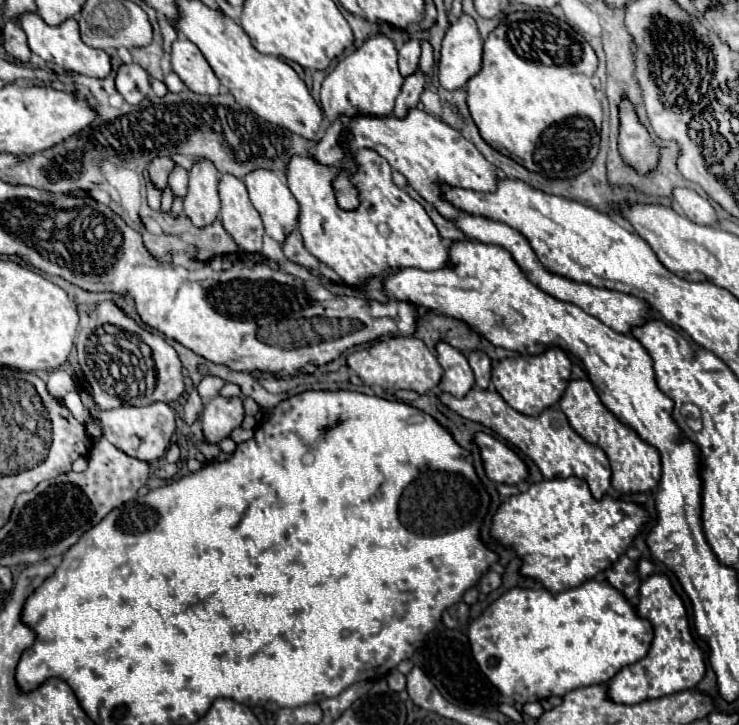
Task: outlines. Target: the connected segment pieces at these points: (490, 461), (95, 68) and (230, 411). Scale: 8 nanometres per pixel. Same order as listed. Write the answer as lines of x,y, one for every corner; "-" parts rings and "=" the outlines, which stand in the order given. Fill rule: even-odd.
477,432
473,442
479,446
479,454
489,480
497,484
521,484
521,480
527,478
527,466
507,444
485,432
=
23,14
21,16
21,28
27,34
29,48
33,50
33,54
43,58
45,62
53,62
53,64
57,64
59,68
63,68
67,72
85,74
85,76
91,76
91,78
109,76
109,72
111,72
111,56
105,50
95,50
95,48
87,46
81,40
77,20
71,18
71,20
67,20
67,22
59,24
59,26
49,26
37,14
=
215,396
211,402
205,404
205,410
201,414
203,422
203,434
209,444
219,444
223,438
227,438
237,426
243,422
243,402
241,398
223,398

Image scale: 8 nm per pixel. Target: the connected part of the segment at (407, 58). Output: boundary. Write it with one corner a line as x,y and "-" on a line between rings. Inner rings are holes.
409,40
409,42
403,44
403,48
399,50
399,72
401,72
403,78
417,72
419,54
421,54
421,48
419,48
417,40

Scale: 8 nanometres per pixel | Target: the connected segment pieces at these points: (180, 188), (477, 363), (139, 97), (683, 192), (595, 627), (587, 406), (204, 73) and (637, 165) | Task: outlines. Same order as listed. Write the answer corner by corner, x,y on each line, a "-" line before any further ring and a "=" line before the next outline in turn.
177,166
171,172
171,176
169,176
169,188
171,188
171,194
175,198
183,198
187,194
187,172
181,166
=
481,352
469,354
467,360
469,360
471,368
473,368
477,386
483,388
483,390
487,390
489,384
491,384
491,360
489,360
485,354
481,354
=
125,64
117,70
117,90
129,104
139,104
149,94
149,74
139,64
=
675,188
673,198
679,202
679,206
683,208
685,216
701,226
717,226
717,214
713,210
713,206
709,204
709,200
701,198
695,190
689,188
=
587,580
577,588
565,592
511,588
497,598
473,626
469,624
469,644
473,644
473,658
489,682
503,694
519,704
537,702
549,696
563,696
571,690
605,684
623,666
641,660
651,646
651,624
635,614
629,602
623,602
607,582
=
571,380
559,408
567,416
571,428
589,444
599,446
611,464
611,486
621,492
621,494
631,494
631,492
649,492
659,484
661,478
661,458
659,452
649,446
645,440
639,438
639,434
629,428
627,424
619,422
599,400
593,384
589,380
=
175,40
171,48
171,70
183,80
183,84
195,94
219,94
219,80
199,48
187,40
=
627,98
619,104
619,154
623,162
639,174
655,170
661,156
647,128
641,124
635,106

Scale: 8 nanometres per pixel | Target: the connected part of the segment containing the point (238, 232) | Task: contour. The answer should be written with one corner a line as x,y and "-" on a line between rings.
223,176
219,184
221,222
233,242
247,254
257,254
263,248
263,222
247,196
247,188
239,178

